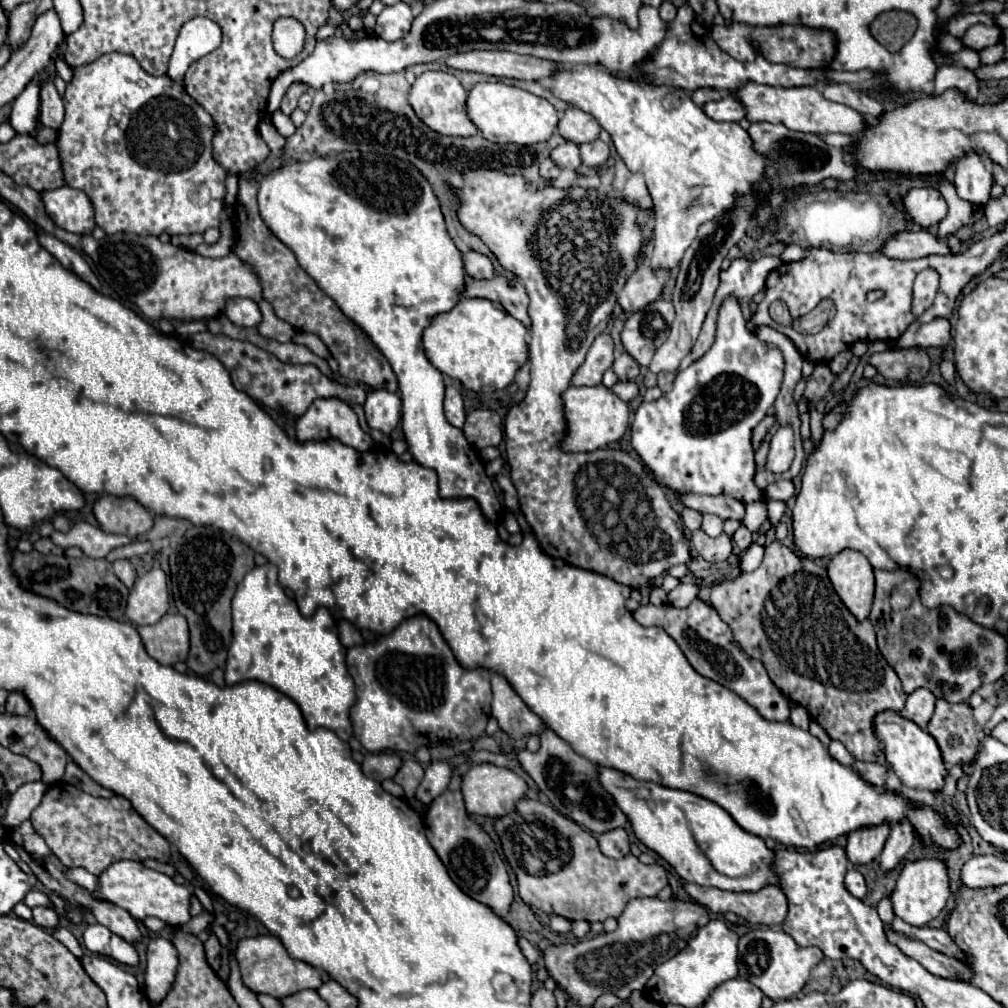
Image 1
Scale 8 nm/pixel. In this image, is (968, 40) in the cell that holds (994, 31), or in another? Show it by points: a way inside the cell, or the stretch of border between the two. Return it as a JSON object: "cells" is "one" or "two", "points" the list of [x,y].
{"cells":"one","points":[[981,32]]}

